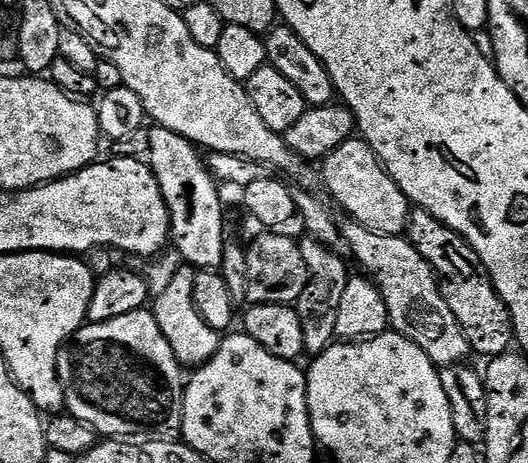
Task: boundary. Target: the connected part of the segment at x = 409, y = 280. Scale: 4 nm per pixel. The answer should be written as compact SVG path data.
M344 217L339 222L339 232L343 236L346 249L351 249L352 256L368 270L364 271L381 292L381 296L385 300L390 329L396 334L413 340L413 344L417 344L417 348L421 348L421 352L425 352L425 356L429 356L429 360L434 366L442 368L466 363L468 361L467 354L472 353L471 345L465 340L453 312L449 312L449 304L445 304L439 291L435 271L421 256L421 252L417 252L417 248L413 248L413 244L407 241L406 237L397 234L393 236L378 234L348 217Z

